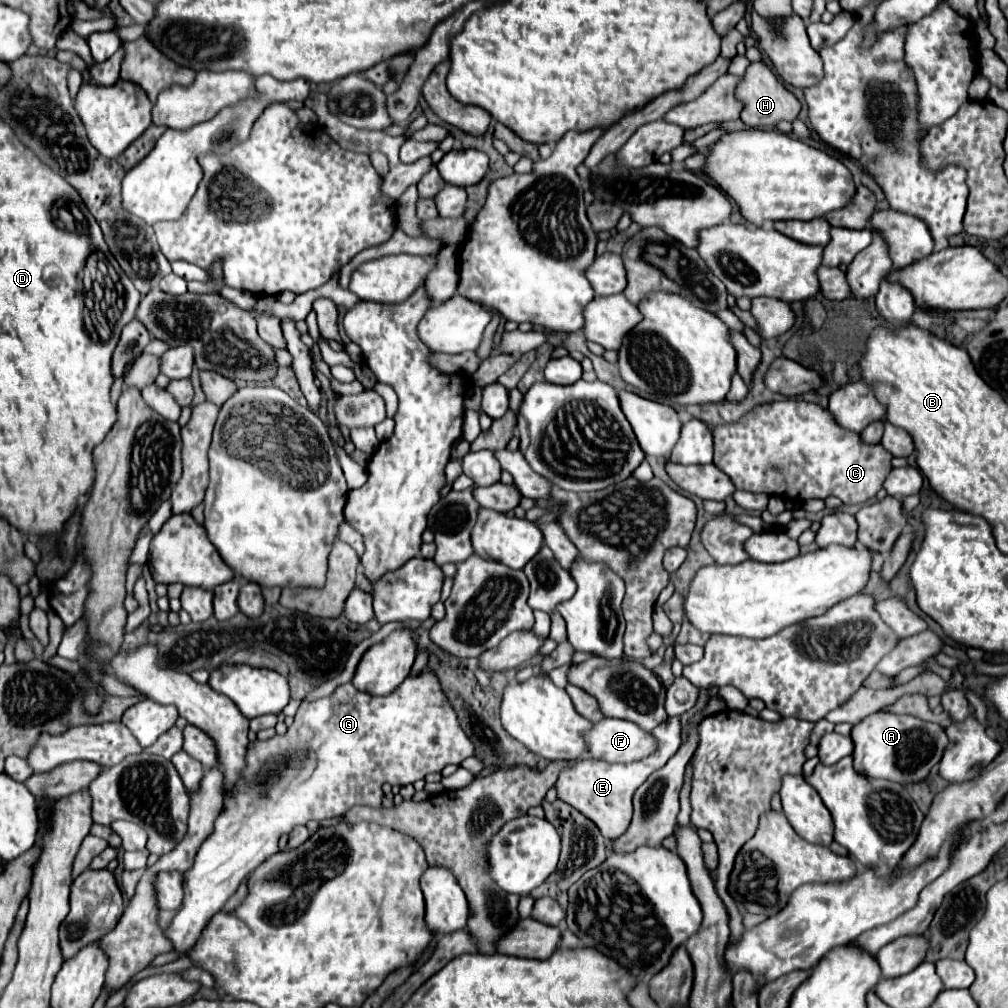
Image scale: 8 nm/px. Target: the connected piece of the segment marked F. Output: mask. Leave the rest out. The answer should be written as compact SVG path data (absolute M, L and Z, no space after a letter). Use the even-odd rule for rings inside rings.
M602 719L584 735L584 739L594 759L610 763L640 761L652 755L658 747L652 733L624 719Z

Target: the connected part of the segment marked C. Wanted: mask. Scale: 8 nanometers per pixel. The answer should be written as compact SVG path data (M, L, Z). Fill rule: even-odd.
M786 399L764 403L754 407L736 423L714 427L714 465L730 477L736 489L776 495L796 503L812 497L826 499L830 495L838 497L844 505L866 503L882 489L884 479L892 471L890 461L892 455L882 445L864 443L858 433L842 429L828 409L822 409L820 405L808 401Z

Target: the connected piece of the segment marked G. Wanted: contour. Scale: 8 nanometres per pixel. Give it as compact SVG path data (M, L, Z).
M424 667L418 675L408 675L406 681L398 689L394 689L394 693L388 693L388 695L382 695L382 697L358 691L352 683L344 683L344 685L336 687L336 691L330 697L322 697L322 699L316 699L312 703L302 701L302 705L296 711L294 723L288 727L286 735L274 735L268 741L256 741L256 745L252 749L248 749L248 753L246 753L246 767L242 771L242 777L236 783L236 787L232 789L232 793L224 799L224 809L222 809L222 813L218 815L218 819L214 823L214 833L202 843L202 847L200 847L200 851L198 851L198 855L194 859L194 867L184 875L184 903L178 909L176 917L172 919L170 927L166 929L166 935L174 943L174 949L176 951L188 951L198 941L198 937L202 935L204 925L224 907L224 903L228 901L228 897L232 897L236 893L240 881L244 877L248 877L262 861L266 861L268 857L272 857L274 853L278 853L278 839L280 839L280 835L290 833L296 825L306 825L312 819L314 821L324 821L324 819L332 819L332 817L342 817L354 805L368 805L368 807L378 809L380 803L382 803L382 785L384 783L390 783L390 785L408 785L408 783L414 783L418 779L424 779L428 773L442 771L446 765L460 765L468 757L474 757L474 745L466 737L466 733L462 731L462 727L458 723L458 717L456 717L456 713L454 713L448 697L444 695L442 685L440 685L436 673L432 673L428 667Z

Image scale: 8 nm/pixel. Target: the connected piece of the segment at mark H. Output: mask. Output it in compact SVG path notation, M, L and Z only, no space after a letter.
M762 61L748 67L744 79L736 87L736 97L744 101L744 111L740 119L748 127L776 127L780 121L794 121L800 113L800 101L778 81L778 77Z

